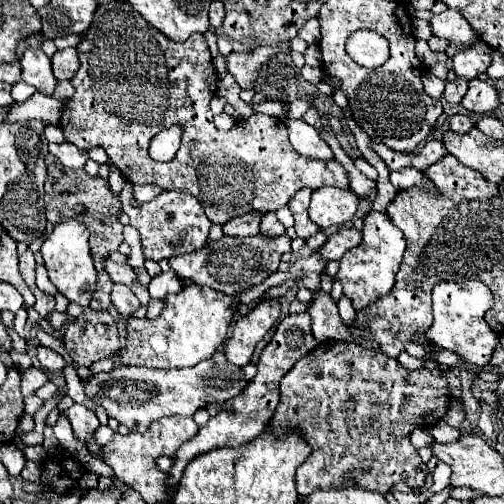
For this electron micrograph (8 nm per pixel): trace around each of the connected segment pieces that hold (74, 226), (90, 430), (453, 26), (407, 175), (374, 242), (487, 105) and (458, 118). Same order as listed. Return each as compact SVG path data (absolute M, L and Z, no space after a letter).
M76 219L62 221L54 227L52 235L44 241L44 245L40 249L50 281L56 285L56 289L68 301L74 301L82 307L88 305L88 301L92 299L92 293L96 289L96 269L94 269L94 263L90 257L88 239L90 239L90 231L86 225L80 225L80 221L76 221Z
M78 403L72 405L64 415L66 415L66 419L70 421L74 435L86 439L86 445L88 445L88 449L90 449L92 453L100 453L102 447L98 447L96 441L92 439L92 437L94 437L94 431L100 427L96 415L94 415L86 405L78 405Z
M446 9L444 13L434 15L430 25L436 37L444 37L452 43L460 43L468 47L478 41L476 31L470 27L468 19L464 17L464 13L460 13L460 9Z
M404 167L404 169L392 171L392 173L390 173L390 183L392 183L398 191L416 187L416 189L426 189L426 191L434 193L434 197L438 197L436 185L434 185L432 181L428 181L426 173L420 171L420 169L416 169L416 167Z
M370 211L364 217L362 243L356 245L356 249L350 249L348 253L344 253L344 257L340 259L338 275L336 275L344 285L344 295L352 299L352 305L356 311L364 309L368 303L376 301L378 297L386 295L392 289L394 277L402 263L404 247L406 247L404 233L390 221L386 213Z
M470 81L468 93L462 99L462 107L470 113L488 113L500 105L498 89L486 81Z
M452 115L450 117L450 129L456 133L468 133L468 129L474 127L474 121L468 115Z

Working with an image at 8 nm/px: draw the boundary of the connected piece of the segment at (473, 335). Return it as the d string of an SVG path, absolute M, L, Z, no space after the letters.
M468 279L462 283L452 283L452 281L438 283L432 293L434 323L428 329L426 337L442 349L456 351L468 363L474 363L478 367L488 365L494 355L494 349L500 345L500 337L485 321L485 314L492 308L493 303L493 294L480 279Z

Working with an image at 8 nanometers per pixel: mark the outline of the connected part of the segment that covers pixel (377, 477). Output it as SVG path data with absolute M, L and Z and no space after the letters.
M324 341L320 343L314 351L310 351L306 357L302 357L286 375L284 379L280 381L280 403L274 411L274 417L272 417L272 427L292 427L292 429L298 429L304 439L310 443L312 447L312 455L296 469L296 489L302 497L310 495L316 487L322 487L322 489L330 489L330 487L338 487L340 479L344 477L344 473L354 473L356 471L356 479L358 483L372 491L380 491L382 495L388 493L388 489L394 485L394 483L406 483L410 487L420 487L424 485L424 479L426 479L426 473L428 473L428 467L426 463L420 459L416 447L410 443L410 431L416 429L416 427L430 427L434 423L438 423L446 411L448 411L448 401L450 401L450 393L448 393L448 383L446 383L446 377L440 377L440 375L434 375L430 373L430 369L426 367L420 367L420 369L406 369L398 363L398 359L392 359L380 351L374 351L374 349L364 349L355 343L347 343L344 341Z

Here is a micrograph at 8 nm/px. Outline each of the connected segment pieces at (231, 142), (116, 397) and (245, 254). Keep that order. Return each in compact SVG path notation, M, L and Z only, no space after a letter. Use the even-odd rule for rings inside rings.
M112 1L112 3L106 3L106 5L100 5L94 13L94 19L92 19L92 25L88 27L86 31L86 37L84 41L78 45L78 57L80 57L80 69L76 71L76 75L72 77L72 85L76 89L76 93L72 95L72 99L68 99L64 103L64 109L62 109L62 117L60 117L60 129L64 131L64 139L72 145L76 145L78 149L84 149L84 151L90 151L92 147L104 147L110 161L122 171L122 175L132 181L134 185L144 185L144 183L152 183L152 185L160 185L162 189L178 189L178 191L188 191L192 193L200 205L204 207L204 213L208 215L208 219L212 223L228 223L230 219L238 217L238 215L244 215L244 213L252 213L252 211L276 211L284 205L288 205L288 201L294 197L296 191L304 189L304 187L310 187L310 189L318 189L318 187L324 187L324 185L330 185L330 187L340 187L340 189L350 189L350 179L348 179L348 173L346 169L340 165L340 161L336 159L328 159L328 161L312 161L312 159L304 159L296 153L296 149L290 145L288 141L288 129L286 125L276 119L276 117L270 117L270 115L252 115L252 122L240 122L237 121L235 125L229 131L218 131L214 121L212 121L212 111L210 111L210 99L216 95L216 71L214 71L214 65L212 65L212 53L208 49L208 43L204 41L204 37L200 33L194 33L188 41L184 43L176 43L176 41L170 41L166 35L162 35L158 29L152 29L150 23L144 21L144 17L140 13L136 13L126 1ZM180 123L184 127L184 137L182 137L182 145L176 153L176 157L172 161L166 161L166 163L158 163L150 157L148 153L148 147L150 147L150 141L154 135L158 135L160 131L172 127Z
M220 351L220 355L216 353L212 359L208 361L200 361L196 367L186 367L186 369L148 369L148 367L114 367L108 373L98 373L98 375L90 375L90 379L82 381L84 393L92 403L100 403L106 411L108 417L114 417L120 425L126 425L130 431L146 431L148 425L156 419L168 417L168 415L184 415L184 417L192 417L200 407L206 407L208 403L222 403L228 401L232 397L236 397L244 387L246 387L248 379L244 377L242 369L238 365L230 365L230 361L224 357L224 353Z
M224 235L220 241L212 241L198 249L196 253L186 253L184 257L170 257L168 265L172 271L178 273L182 279L190 279L200 287L210 287L216 291L222 291L226 295L234 295L238 291L250 289L256 283L262 283L270 273L274 273L280 265L282 253L290 251L290 237L266 237L266 235L254 235L254 237L228 237Z

